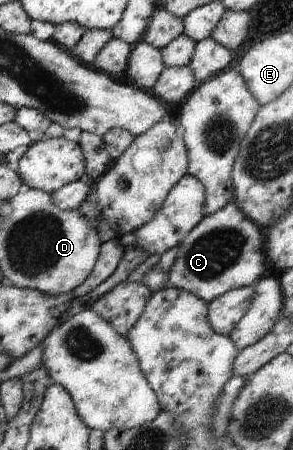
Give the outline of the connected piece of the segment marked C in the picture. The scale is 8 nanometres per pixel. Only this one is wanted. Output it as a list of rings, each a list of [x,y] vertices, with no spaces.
[[[233,202],[226,204],[218,212],[204,216],[200,223],[190,233],[186,234],[177,248],[176,259],[172,269],[167,274],[167,280],[172,287],[190,292],[208,304],[230,290],[254,285],[269,271],[270,266],[264,250],[262,229],[252,223]]]

